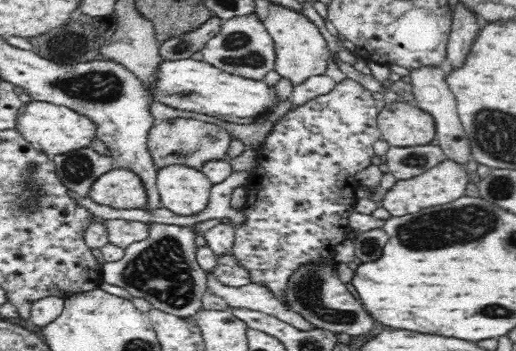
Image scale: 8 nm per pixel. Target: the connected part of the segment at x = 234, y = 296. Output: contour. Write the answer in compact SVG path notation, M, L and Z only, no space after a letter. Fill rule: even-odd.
M213 272L207 275L207 288L214 295L224 299L229 308L244 308L252 311L261 311L272 315L284 323L292 325L299 331L312 331L316 329L312 323L306 321L294 310L289 310L281 303L272 291L260 284L250 282L243 287L227 287L214 278Z

